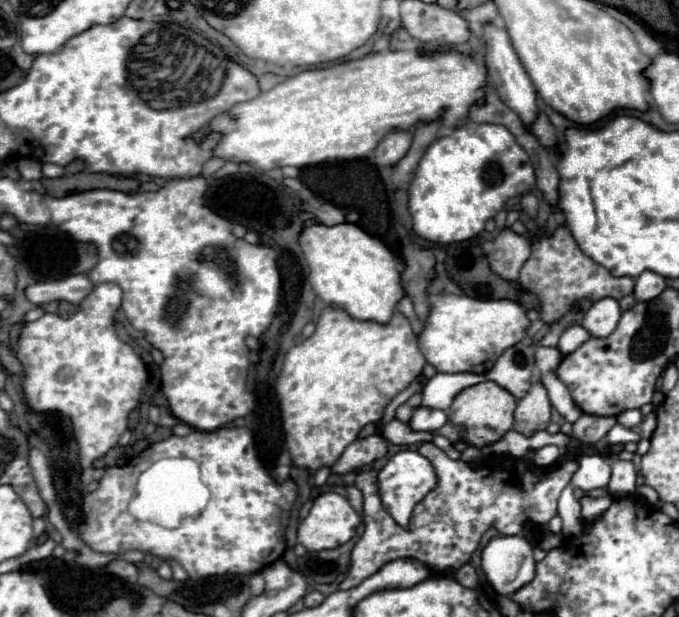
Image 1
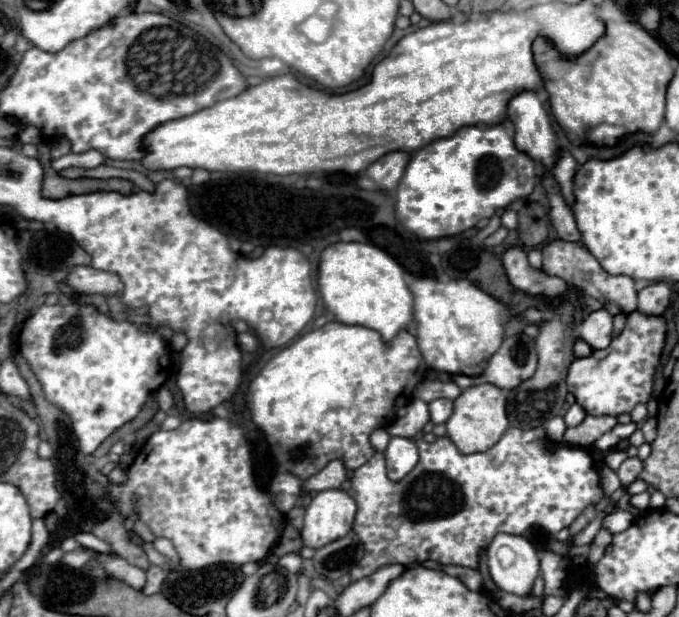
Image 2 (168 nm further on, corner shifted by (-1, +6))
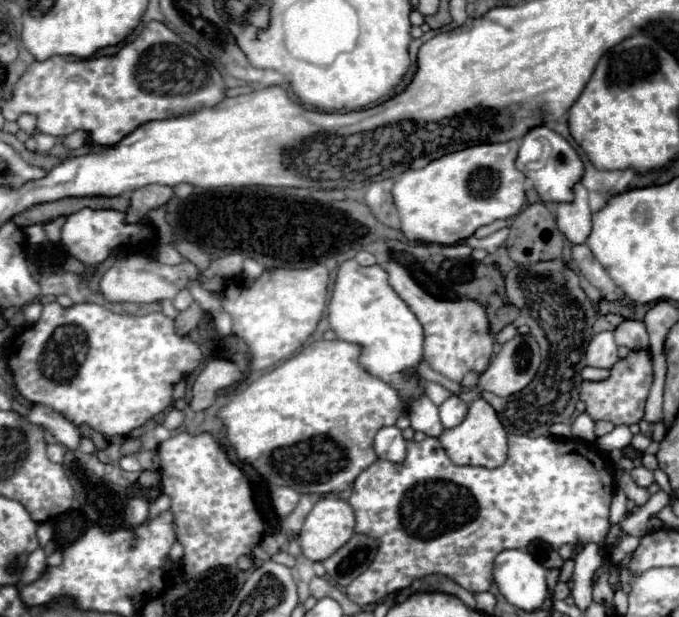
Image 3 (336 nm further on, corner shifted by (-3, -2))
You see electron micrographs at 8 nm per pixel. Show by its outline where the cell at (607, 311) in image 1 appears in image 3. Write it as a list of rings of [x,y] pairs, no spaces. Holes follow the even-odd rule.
[[[613,331],[595,333],[587,349],[587,365],[611,369],[617,359],[619,357],[617,357],[617,343],[613,339]]]

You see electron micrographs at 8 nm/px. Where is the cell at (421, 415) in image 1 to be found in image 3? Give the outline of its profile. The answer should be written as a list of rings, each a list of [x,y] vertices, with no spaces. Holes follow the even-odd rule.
[[[451,395],[441,407],[439,407],[439,417],[441,417],[441,423],[445,429],[449,427],[455,427],[463,421],[465,413],[467,413],[467,403],[463,403],[457,395]]]

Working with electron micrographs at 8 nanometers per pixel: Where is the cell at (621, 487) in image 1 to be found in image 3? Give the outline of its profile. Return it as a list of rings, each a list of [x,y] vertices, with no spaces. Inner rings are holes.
[[[635,467],[629,471],[629,475],[633,477],[633,481],[641,487],[649,487],[653,483],[653,471],[645,469],[645,467]]]

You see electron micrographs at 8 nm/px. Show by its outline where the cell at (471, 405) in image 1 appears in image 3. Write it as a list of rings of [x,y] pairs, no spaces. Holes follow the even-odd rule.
[[[481,397],[469,403],[465,419],[453,429],[445,429],[439,435],[439,441],[455,465],[499,467],[507,457],[507,431],[503,429],[497,411]]]

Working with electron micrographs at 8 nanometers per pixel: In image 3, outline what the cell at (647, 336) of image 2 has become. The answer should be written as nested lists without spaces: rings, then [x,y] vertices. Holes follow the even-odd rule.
[[[633,349],[627,359],[613,365],[611,375],[603,381],[583,381],[579,399],[585,403],[585,413],[593,421],[609,421],[613,425],[633,425],[643,419],[645,401],[653,383],[653,353],[651,349]]]

